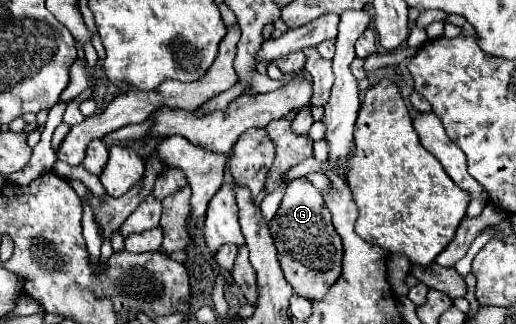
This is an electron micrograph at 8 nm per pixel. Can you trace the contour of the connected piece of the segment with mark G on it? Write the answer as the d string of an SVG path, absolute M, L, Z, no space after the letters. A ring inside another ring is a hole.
M297 177L287 183L285 197L279 205L277 215L269 223L269 229L277 247L277 259L281 263L283 275L293 285L295 293L309 301L325 297L329 287L333 287L341 275L345 249L341 237L333 227L323 195L309 183L309 179Z

